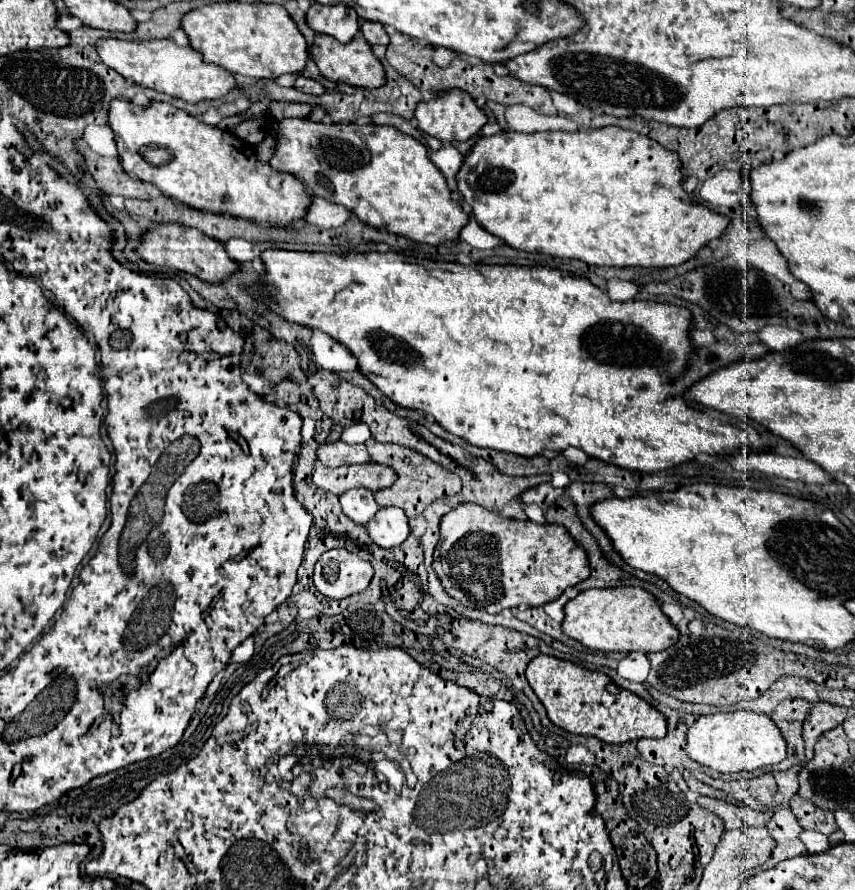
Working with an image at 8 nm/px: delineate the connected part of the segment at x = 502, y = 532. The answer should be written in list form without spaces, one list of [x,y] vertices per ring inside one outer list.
[[[464,503],[454,511],[446,513],[440,521],[440,551],[434,551],[432,563],[444,591],[454,597],[458,603],[470,609],[484,609],[492,615],[504,609],[516,609],[520,605],[526,607],[542,607],[550,601],[556,601],[566,587],[574,587],[576,583],[588,579],[590,565],[586,553],[576,545],[570,533],[560,525],[538,525],[532,521],[504,519],[494,511],[488,511],[480,505]]]

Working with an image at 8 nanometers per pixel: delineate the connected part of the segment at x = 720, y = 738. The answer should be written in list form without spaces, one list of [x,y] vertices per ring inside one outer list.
[[[742,709],[734,713],[714,713],[698,717],[688,729],[686,753],[690,755],[690,759],[708,769],[732,775],[780,763],[782,759],[786,759],[786,743],[768,715]]]

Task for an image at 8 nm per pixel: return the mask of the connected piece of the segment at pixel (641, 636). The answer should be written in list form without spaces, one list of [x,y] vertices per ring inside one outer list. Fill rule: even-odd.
[[[614,587],[614,589],[588,589],[578,593],[564,605],[562,631],[588,647],[590,651],[664,651],[678,641],[678,629],[670,625],[668,617],[660,611],[656,599],[642,587]]]

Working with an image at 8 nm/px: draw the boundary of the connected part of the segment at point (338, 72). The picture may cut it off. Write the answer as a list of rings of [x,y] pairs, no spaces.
[[[318,35],[314,37],[314,43],[310,47],[310,57],[318,65],[320,73],[332,81],[344,81],[348,85],[358,87],[380,87],[384,85],[384,69],[380,61],[374,57],[372,47],[366,43],[362,35],[356,35],[350,43],[338,43],[330,35]]]

